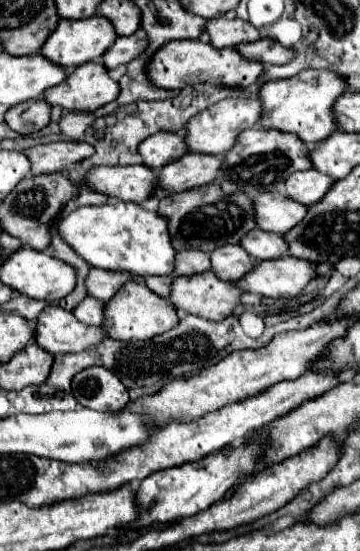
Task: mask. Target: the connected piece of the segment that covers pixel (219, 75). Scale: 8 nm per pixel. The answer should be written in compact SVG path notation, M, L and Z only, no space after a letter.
M198 39L172 41L160 47L150 63L150 79L162 89L184 89L198 83L222 85L222 87L248 87L256 83L264 73L264 65L244 59L236 49L216 49L210 43Z

